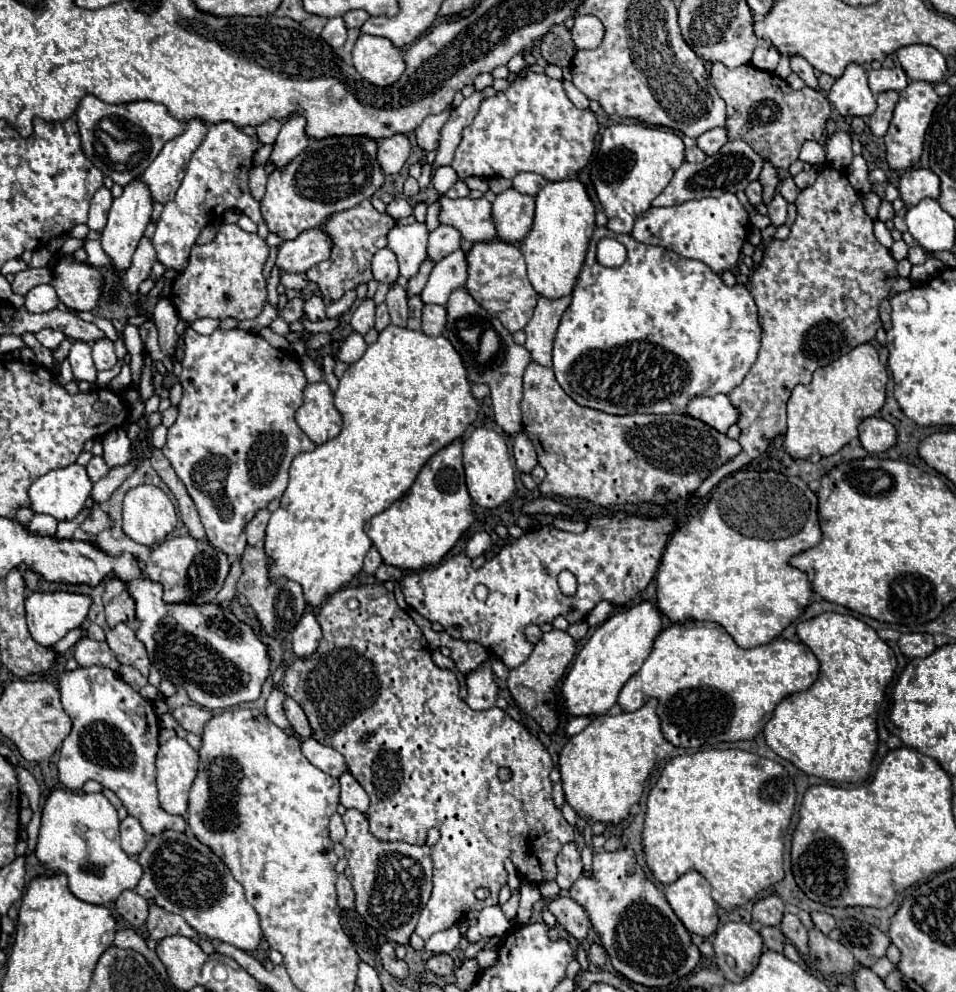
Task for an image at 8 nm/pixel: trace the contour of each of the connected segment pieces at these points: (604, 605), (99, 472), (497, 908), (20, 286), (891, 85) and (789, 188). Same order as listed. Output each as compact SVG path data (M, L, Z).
M601 601L601 603L589 613L587 625L589 625L589 627L599 627L601 623L607 621L607 617L609 617L611 613L613 613L613 605L607 603L607 601Z
M93 457L89 463L87 463L87 475L89 475L89 479L95 483L95 481L99 481L99 479L103 479L107 473L109 473L109 467L105 465L105 461L101 459L101 457Z
M505 885L503 891L501 891L501 895L499 895L499 903L481 909L481 913L477 917L477 923L469 927L469 931L465 935L469 939L469 943L475 943L479 939L491 939L495 935L503 939L511 931L513 925L509 925L503 909L501 909L507 899L509 899L509 889Z
M27 269L27 271L21 271L15 275L15 281L11 283L11 289L13 293L17 295L27 295L29 289L37 287L37 285L43 285L43 283L51 283L51 271L47 269Z
M901 67L893 69L869 69L869 87L877 95L881 91L903 91L907 87L907 75Z
M787 177L787 179L783 179L783 181L781 181L779 193L785 197L785 201L793 203L793 201L797 199L797 193L799 193L799 189L797 189L797 185L793 183L793 179L791 179L791 177Z

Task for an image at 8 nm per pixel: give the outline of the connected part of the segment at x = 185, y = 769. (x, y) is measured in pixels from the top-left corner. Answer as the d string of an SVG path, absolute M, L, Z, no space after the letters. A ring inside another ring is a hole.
M171 737L157 753L159 805L171 815L185 815L185 801L197 775L199 755L185 739Z

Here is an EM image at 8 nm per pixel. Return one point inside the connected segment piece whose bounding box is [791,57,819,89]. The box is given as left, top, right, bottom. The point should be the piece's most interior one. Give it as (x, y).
(798, 65)

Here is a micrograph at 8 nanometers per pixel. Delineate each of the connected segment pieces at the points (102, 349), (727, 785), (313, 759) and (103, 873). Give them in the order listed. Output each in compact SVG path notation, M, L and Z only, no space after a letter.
M109 339L95 341L91 349L93 349L93 361L95 361L95 367L97 367L97 371L111 369L111 367L117 363L115 349L113 349L113 341L109 341Z
M709 749L709 751L699 751L693 755L679 755L673 757L661 777L657 779L657 783L653 785L649 797L647 797L647 813L645 813L645 821L643 821L643 851L645 851L645 861L647 867L651 869L653 877L657 881L661 881L663 885L671 885L675 883L675 879L679 879L683 873L687 871L697 871L701 873L713 889L713 899L719 907L723 909L733 909L733 907L741 907L745 903L749 903L759 891L779 883L783 879L783 837L785 837L785 829L789 827L791 815L793 815L793 807L795 807L795 787L793 787L793 779L787 775L787 771L769 759L763 759L759 755L753 755L749 751L741 751L741 749Z
M313 737L301 741L301 753L311 765L319 767L323 773L331 777L339 777L343 771L347 771L343 757L335 749L317 743Z
M51 789L41 811L35 857L49 875L67 875L69 889L77 899L107 905L123 891L135 889L143 873L141 865L121 849L119 825L117 811L103 793Z

